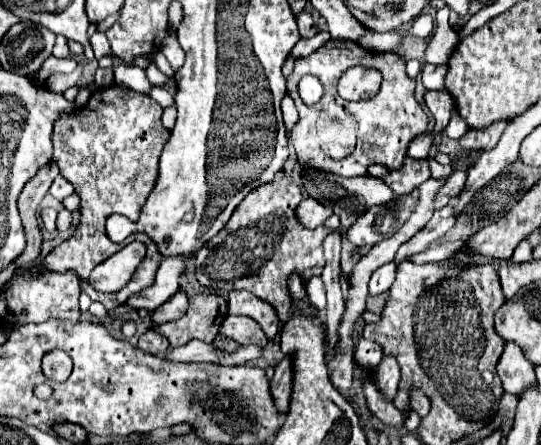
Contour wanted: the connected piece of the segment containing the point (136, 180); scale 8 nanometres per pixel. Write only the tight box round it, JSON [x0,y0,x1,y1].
[44,86,170,310]

